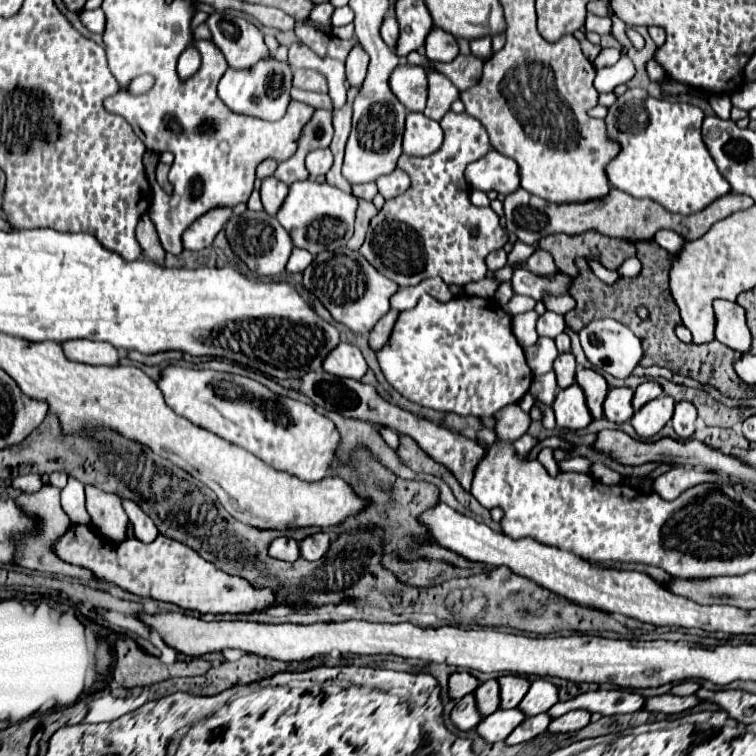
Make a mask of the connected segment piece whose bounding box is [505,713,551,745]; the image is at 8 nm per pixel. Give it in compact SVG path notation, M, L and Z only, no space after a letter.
M541 713L541 715L533 715L533 717L527 717L521 725L517 725L517 729L505 739L507 745L517 745L517 743L525 743L525 741L531 741L535 739L537 735L545 733L547 727L551 723L551 717L547 713Z

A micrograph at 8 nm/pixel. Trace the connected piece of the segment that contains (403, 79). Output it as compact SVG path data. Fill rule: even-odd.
M401 63L389 77L393 95L407 107L407 111L423 111L427 97L427 73L419 65Z

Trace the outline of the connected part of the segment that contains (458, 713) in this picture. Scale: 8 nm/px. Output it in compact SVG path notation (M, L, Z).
M465 695L461 701L457 701L455 709L451 711L451 721L463 729L463 731L469 731L469 729L475 729L479 723L481 723L481 713L477 711L477 705L475 705L475 697L473 695Z

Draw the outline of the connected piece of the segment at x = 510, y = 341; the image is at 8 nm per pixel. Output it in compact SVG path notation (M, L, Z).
M429 295L421 297L415 309L399 315L391 339L385 349L377 351L377 359L387 381L403 397L417 405L457 415L493 417L501 407L521 401L533 379L523 349L511 331L511 315L497 301L473 295L457 295L449 303L439 303Z

